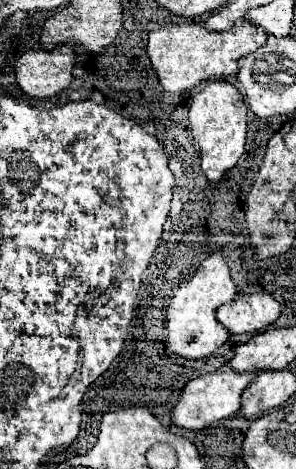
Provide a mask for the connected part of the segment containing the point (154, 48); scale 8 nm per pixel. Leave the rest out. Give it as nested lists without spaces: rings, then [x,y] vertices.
[[[247,20],[235,22],[227,32],[211,32],[200,23],[169,24],[149,34],[147,54],[163,88],[171,94],[183,94],[185,90],[195,88],[195,84],[237,74],[237,60],[255,52],[263,42],[267,42],[267,32]]]

